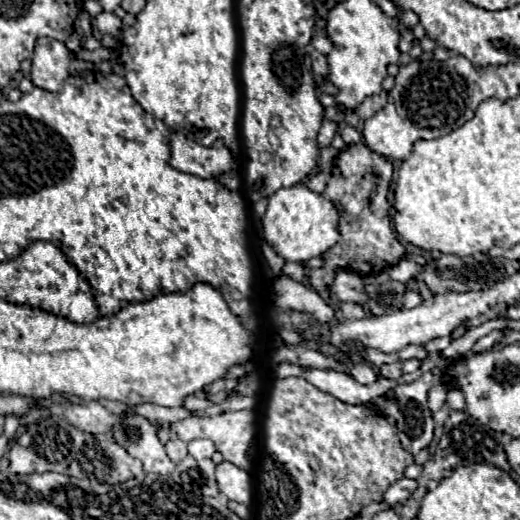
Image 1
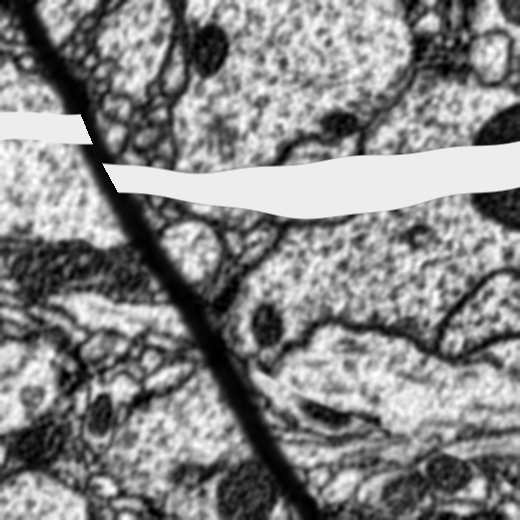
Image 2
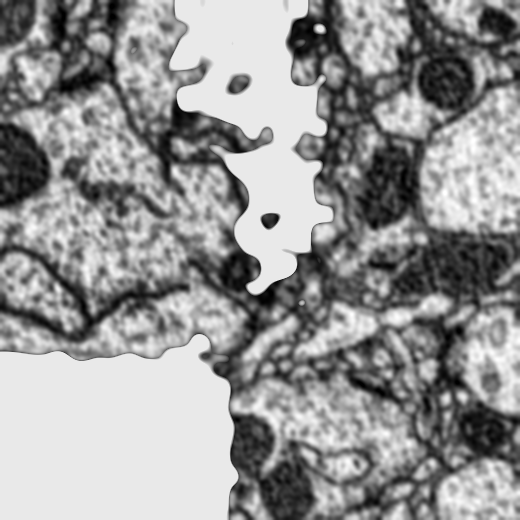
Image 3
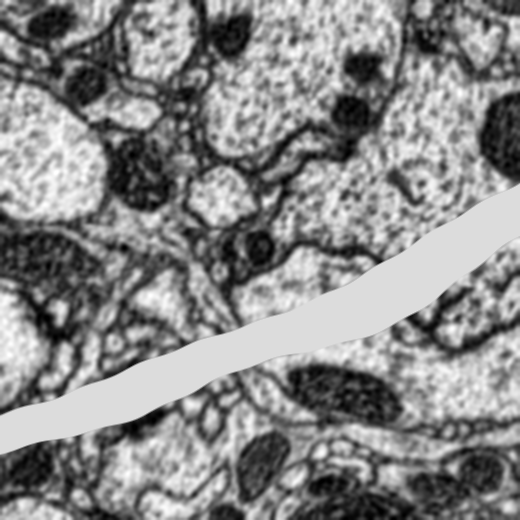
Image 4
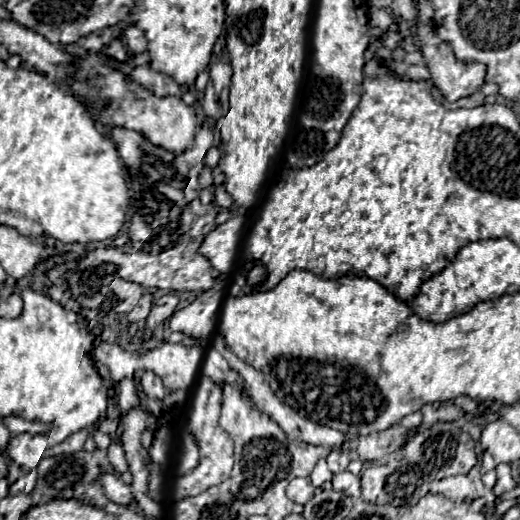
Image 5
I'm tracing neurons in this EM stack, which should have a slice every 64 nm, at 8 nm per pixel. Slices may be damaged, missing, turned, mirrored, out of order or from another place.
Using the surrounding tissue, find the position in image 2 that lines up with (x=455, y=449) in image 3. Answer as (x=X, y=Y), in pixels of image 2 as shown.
(x=67, y=464)

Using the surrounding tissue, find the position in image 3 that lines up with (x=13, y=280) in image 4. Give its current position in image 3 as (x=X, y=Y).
(x=478, y=298)

